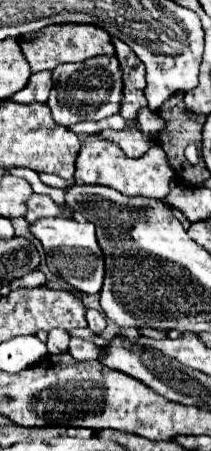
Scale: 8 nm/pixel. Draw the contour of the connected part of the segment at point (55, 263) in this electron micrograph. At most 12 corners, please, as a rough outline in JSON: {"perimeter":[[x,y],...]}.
{"perimeter":[[92,223],[30,225],[48,269],[82,293],[102,289],[104,255]]}

